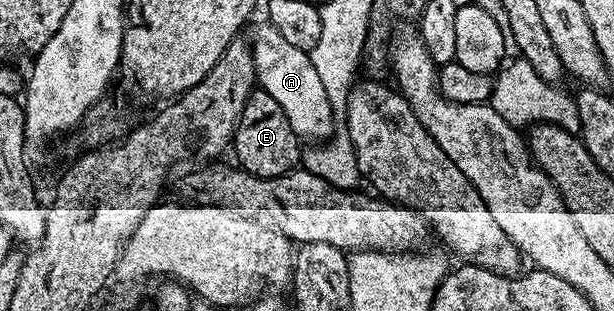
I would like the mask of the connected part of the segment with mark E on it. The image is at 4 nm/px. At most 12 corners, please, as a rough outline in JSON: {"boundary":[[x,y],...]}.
{"boundary":[[256,90],[241,110],[233,152],[260,180],[301,160],[285,110]]}

